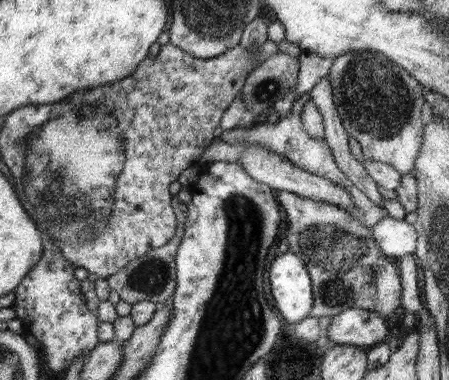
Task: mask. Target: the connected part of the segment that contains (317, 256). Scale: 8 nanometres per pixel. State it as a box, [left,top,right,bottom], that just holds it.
[277,193,402,319]

